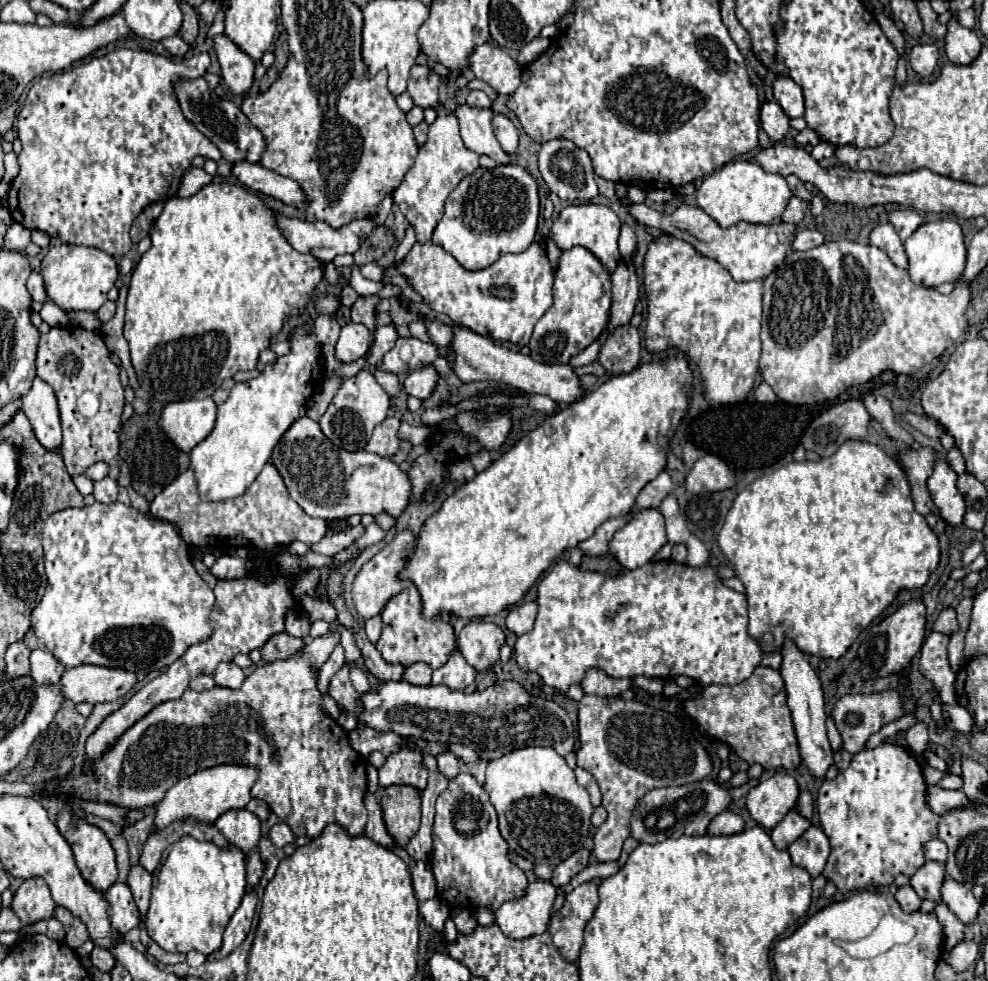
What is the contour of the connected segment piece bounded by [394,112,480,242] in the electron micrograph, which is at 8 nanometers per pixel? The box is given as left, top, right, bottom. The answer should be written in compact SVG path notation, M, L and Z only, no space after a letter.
M450 112L446 116L438 116L434 124L430 124L428 140L418 148L418 156L414 166L408 170L404 182L394 192L394 202L400 206L402 214L408 218L416 232L416 242L428 242L436 224L444 214L444 202L448 194L456 188L456 184L472 174L478 168L478 154L468 150L460 138L460 124L456 122L456 114Z

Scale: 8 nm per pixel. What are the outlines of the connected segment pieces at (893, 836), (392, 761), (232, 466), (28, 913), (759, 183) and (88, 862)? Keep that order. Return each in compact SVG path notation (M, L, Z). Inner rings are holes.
M882 742L876 748L862 748L852 756L852 762L834 780L824 780L818 790L820 824L830 840L832 852L824 868L824 876L844 894L870 886L890 886L898 874L912 876L924 864L924 844L936 836L940 816L926 802L926 782L922 768L910 750Z
M404 748L388 756L386 764L378 770L378 784L382 788L390 784L408 784L418 790L426 788L428 768L424 766L424 758L420 752Z
M310 320L306 326L296 328L292 332L290 354L280 356L276 364L268 364L256 378L234 385L227 400L218 406L214 430L190 452L190 468L196 474L196 490L204 502L230 500L246 492L246 488L256 480L264 464L270 460L270 454L278 444L280 436L292 426L296 418L306 414L308 400L318 388L320 376L322 376L320 350L314 338L314 322Z
M28 878L16 890L12 910L22 924L32 924L38 920L52 918L56 904L52 902L50 890L42 878Z
M746 160L728 162L724 168L706 176L696 190L698 206L724 228L740 220L750 224L770 224L780 218L790 196L792 192L780 174L764 172L758 164Z
M62 812L56 820L56 826L60 830L60 834L68 840L72 852L74 852L74 860L76 860L76 866L82 874L82 878L94 886L96 890L100 892L106 892L118 878L118 870L116 870L116 860L114 860L114 850L106 838L106 834L96 828L96 826L90 826L86 820L82 818L76 818L72 812Z

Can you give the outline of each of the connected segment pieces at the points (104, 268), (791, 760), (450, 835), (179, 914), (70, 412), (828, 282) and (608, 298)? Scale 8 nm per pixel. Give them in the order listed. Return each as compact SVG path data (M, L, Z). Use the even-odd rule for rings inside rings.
M54 244L42 260L40 274L44 278L46 294L56 306L60 306L66 312L70 310L96 312L106 302L106 294L118 278L118 266L110 254L98 248Z
M758 666L754 676L734 690L730 686L710 684L698 698L686 700L684 710L696 720L702 732L726 742L748 764L760 764L764 770L794 770L802 762L792 714L786 704L784 680L778 670ZM752 680L756 680L754 686L750 686Z
M458 774L436 800L436 818L432 824L430 866L436 878L438 896L452 908L492 906L498 910L504 902L524 896L528 886L524 870L510 860L510 848L500 836L496 810L482 784L472 774Z
M190 836L174 842L164 850L160 868L154 872L154 886L152 886L152 900L150 910L146 916L146 930L150 938L168 952L190 952L198 950L202 954L212 954L222 944L224 926L228 926L228 918L240 906L240 898L246 894L246 858L240 850L230 846L228 850L220 850L212 842L198 842Z
M56 326L40 336L38 376L54 390L60 408L64 442L60 446L60 456L70 472L84 474L84 470L96 462L108 462L118 454L120 442L120 416L124 408L124 388L120 384L120 366L112 362L110 352L100 336L100 332L88 332L80 326ZM84 392L94 392L100 400L98 414L86 418L78 412L78 398Z
M830 240L824 242L812 250L806 252L790 252L786 260L764 280L764 320L762 320L762 356L760 356L760 374L766 384L776 392L776 396L788 404L816 404L838 398L842 392L846 392L850 386L858 386L868 382L870 378L890 370L894 374L916 374L922 366L930 364L934 358L938 358L946 348L952 346L952 342L960 340L966 332L966 308L970 302L970 284L962 278L956 280L952 294L944 296L936 292L934 288L916 286L912 284L908 270L902 270L894 266L880 248L872 244L858 244L852 240Z
M576 246L560 256L560 266L554 276L554 304L552 308L538 320L534 334L530 338L530 356L540 364L566 364L572 356L580 354L586 346L590 346L600 332L608 326L608 314L612 304L612 282L600 260L586 248Z

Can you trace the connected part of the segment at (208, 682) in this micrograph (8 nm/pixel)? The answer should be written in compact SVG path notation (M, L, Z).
M196 676L192 682L190 682L190 688L192 690L198 690L198 692L202 692L202 690L208 690L208 688L214 688L214 678L212 676Z

